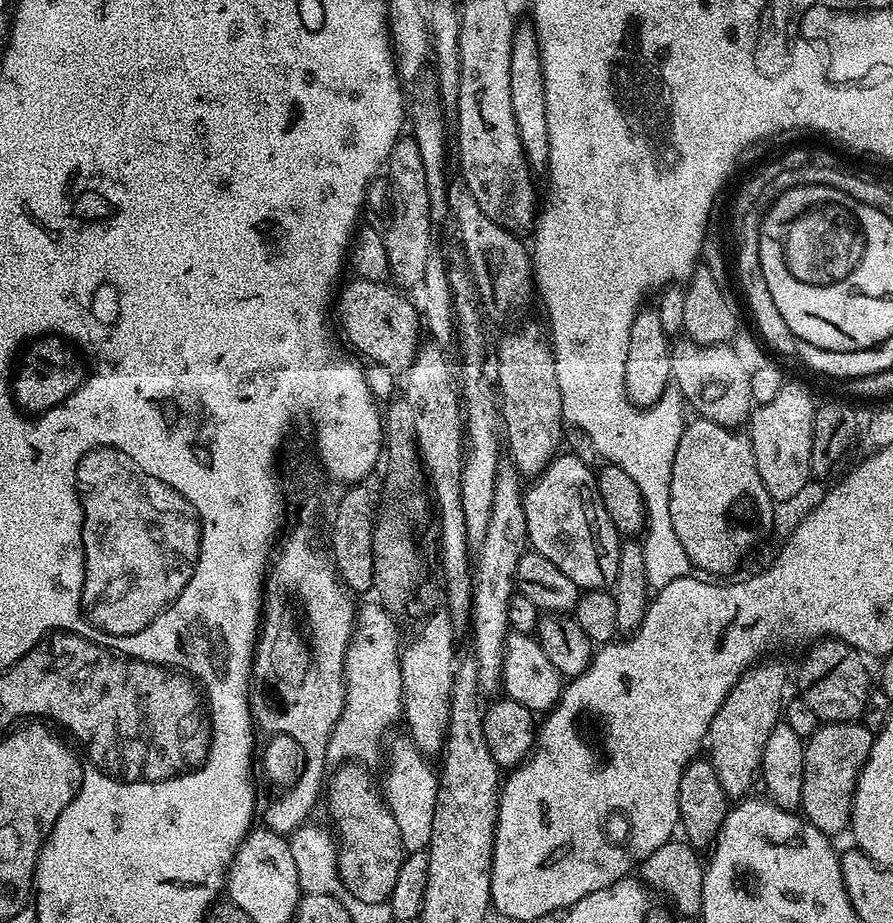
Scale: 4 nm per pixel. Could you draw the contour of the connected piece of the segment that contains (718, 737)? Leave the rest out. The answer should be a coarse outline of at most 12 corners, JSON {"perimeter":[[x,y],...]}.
{"perimeter":[[784,668],[740,675],[708,727],[725,797],[757,783],[782,716]]}

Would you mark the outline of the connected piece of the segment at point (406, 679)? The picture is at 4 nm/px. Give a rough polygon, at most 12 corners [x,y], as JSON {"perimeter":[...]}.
{"perimeter":[[439,610],[399,649],[402,720],[425,754],[450,722],[454,629]]}

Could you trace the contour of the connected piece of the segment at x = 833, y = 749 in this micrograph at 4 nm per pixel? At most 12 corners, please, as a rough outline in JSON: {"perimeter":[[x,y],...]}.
{"perimeter":[[863,722],[821,723],[804,746],[800,808],[835,837],[872,749]]}

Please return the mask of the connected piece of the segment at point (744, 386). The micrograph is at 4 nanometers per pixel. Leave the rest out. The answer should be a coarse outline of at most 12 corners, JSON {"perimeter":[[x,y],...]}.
{"perimeter":[[671,345],[673,383],[701,419],[741,427],[749,366],[731,345]]}

